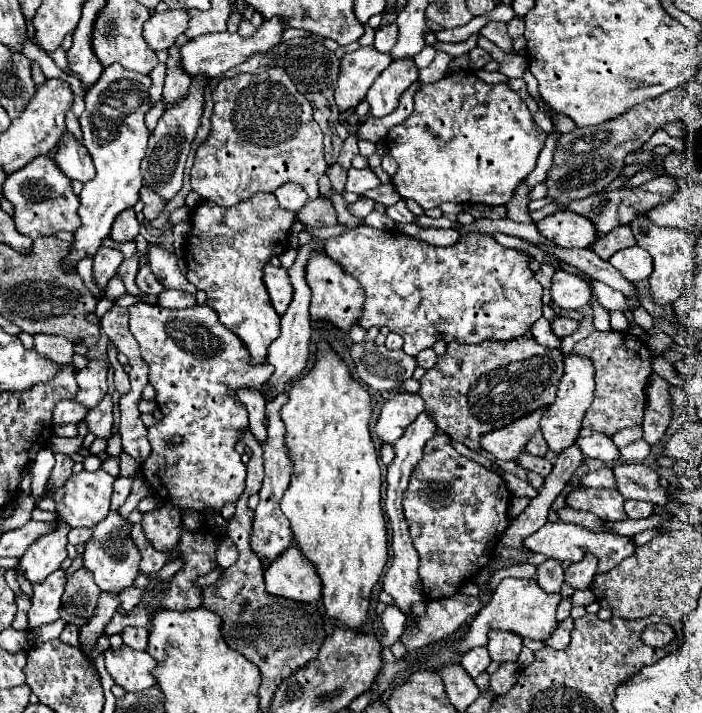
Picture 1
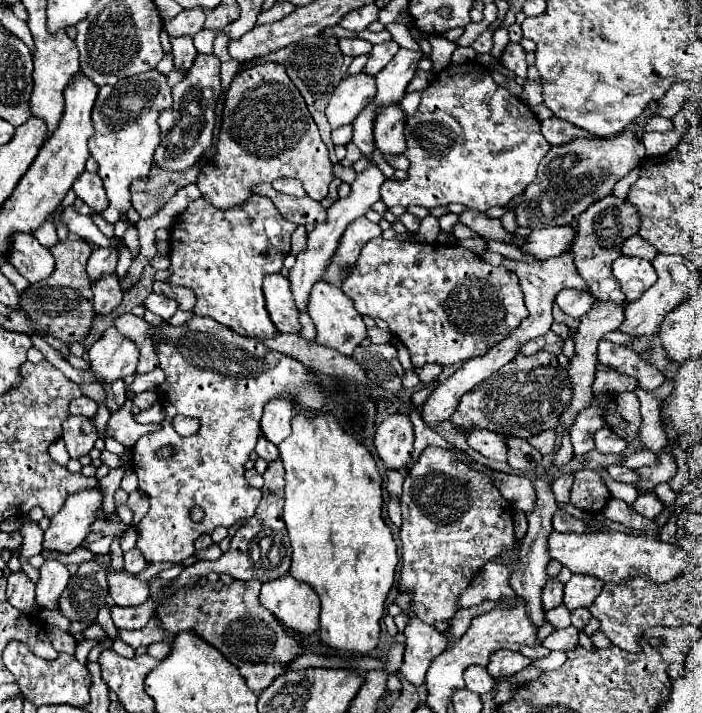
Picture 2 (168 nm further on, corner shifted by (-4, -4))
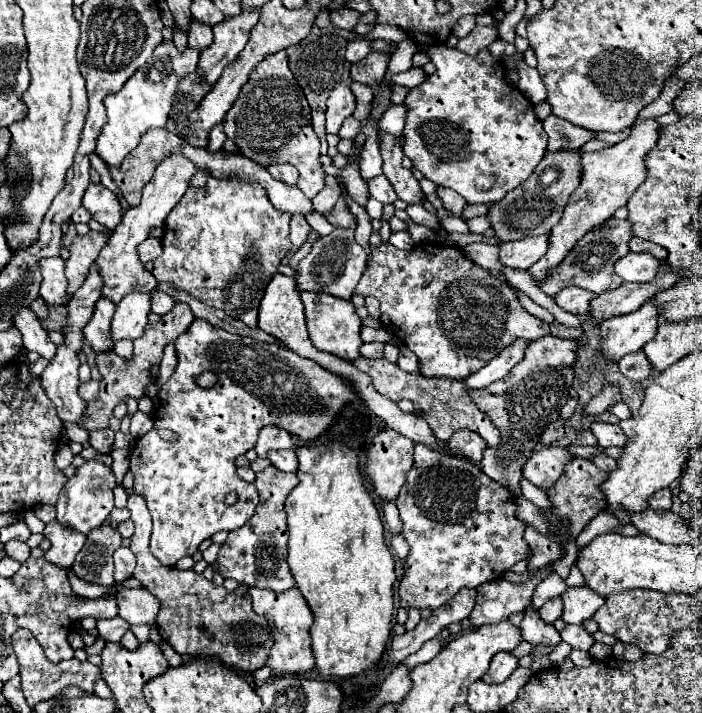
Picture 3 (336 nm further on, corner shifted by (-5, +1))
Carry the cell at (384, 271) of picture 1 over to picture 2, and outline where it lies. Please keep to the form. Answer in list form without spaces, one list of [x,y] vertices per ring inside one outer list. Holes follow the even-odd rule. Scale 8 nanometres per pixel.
[[[377,237],[361,249],[359,261],[343,283],[343,293],[353,299],[353,305],[361,315],[369,315],[373,319],[379,317],[389,325],[389,331],[397,335],[409,349],[413,367],[423,367],[427,363],[447,367],[459,361],[481,357],[495,343],[507,339],[515,325],[519,325],[529,315],[517,275],[509,273],[501,265],[493,267],[485,263],[469,249],[443,243],[413,243],[397,239],[387,241]]]

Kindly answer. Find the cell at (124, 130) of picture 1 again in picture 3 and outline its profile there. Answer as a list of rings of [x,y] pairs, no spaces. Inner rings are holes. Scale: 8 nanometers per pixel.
[[[162,42],[160,48],[156,48],[156,56],[152,56],[150,66],[138,68],[134,76],[128,78],[128,84],[116,94],[110,94],[104,98],[108,122],[102,128],[102,134],[96,144],[96,154],[114,168],[120,168],[122,160],[140,144],[140,138],[148,128],[162,128],[168,124],[168,114],[170,108],[176,100],[178,84],[182,78],[188,74],[196,72],[200,52],[196,50],[186,50],[180,54],[172,42]]]

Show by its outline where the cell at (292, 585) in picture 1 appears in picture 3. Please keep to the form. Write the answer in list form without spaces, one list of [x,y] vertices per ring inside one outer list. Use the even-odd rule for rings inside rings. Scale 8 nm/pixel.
[[[292,586],[288,592],[272,592],[266,588],[250,588],[254,612],[264,616],[268,624],[276,626],[274,646],[268,656],[268,664],[274,674],[304,674],[314,668],[314,654],[312,654],[312,636],[310,626],[314,622],[314,614],[310,606],[306,604],[304,596],[300,596],[300,590]]]

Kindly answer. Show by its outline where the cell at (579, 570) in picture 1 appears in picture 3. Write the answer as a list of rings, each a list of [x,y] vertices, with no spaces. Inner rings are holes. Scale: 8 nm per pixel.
[[[588,584],[584,586],[570,586],[562,594],[564,612],[562,620],[566,624],[582,624],[586,618],[592,618],[594,612],[606,602],[604,596],[596,594]]]

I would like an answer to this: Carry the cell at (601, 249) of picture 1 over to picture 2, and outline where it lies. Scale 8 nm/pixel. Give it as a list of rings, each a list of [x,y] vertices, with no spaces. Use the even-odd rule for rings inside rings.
[[[633,235],[633,237],[629,237],[629,239],[623,243],[621,253],[623,253],[623,255],[631,255],[631,257],[643,257],[643,259],[647,259],[647,261],[653,261],[659,251],[657,251],[653,245],[649,245],[643,237]]]

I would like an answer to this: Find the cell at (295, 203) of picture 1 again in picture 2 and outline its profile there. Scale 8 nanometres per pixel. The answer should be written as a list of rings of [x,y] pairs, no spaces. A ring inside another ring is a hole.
[[[279,179],[279,181],[273,181],[271,183],[277,191],[281,191],[281,193],[285,193],[285,195],[293,195],[293,197],[303,197],[305,195],[305,191],[303,191],[303,185],[299,183],[299,181],[295,181],[295,179]]]

